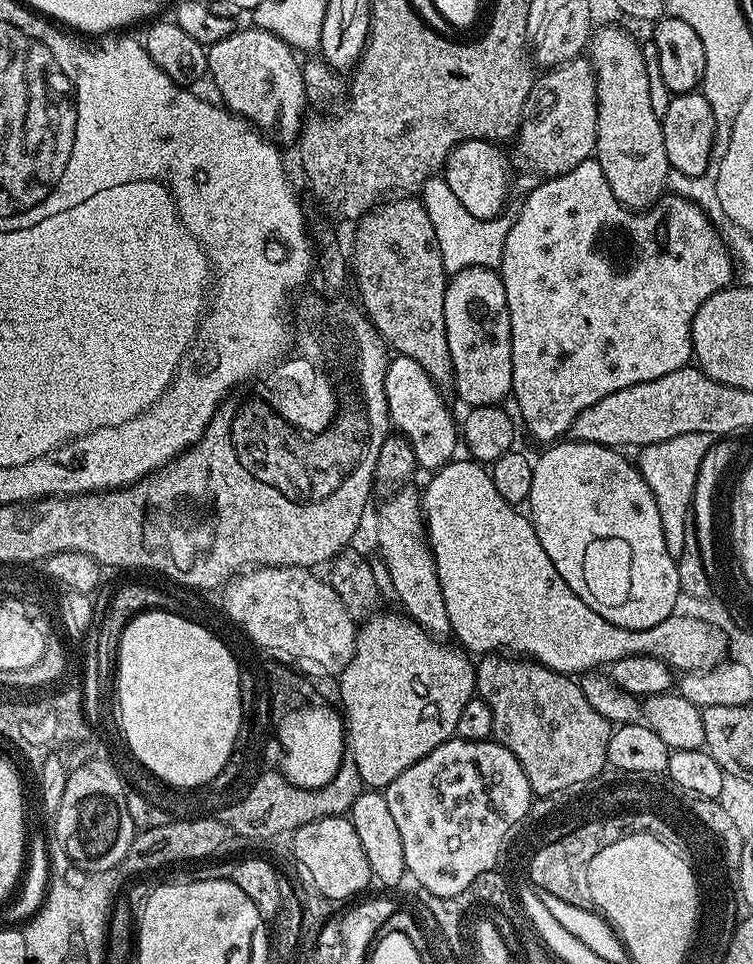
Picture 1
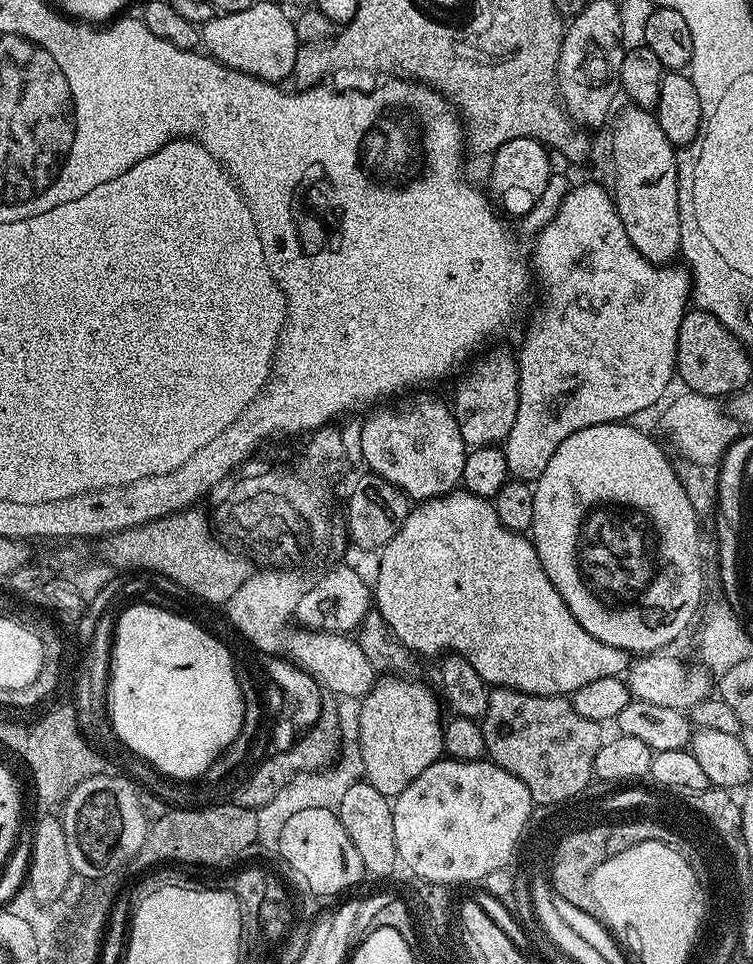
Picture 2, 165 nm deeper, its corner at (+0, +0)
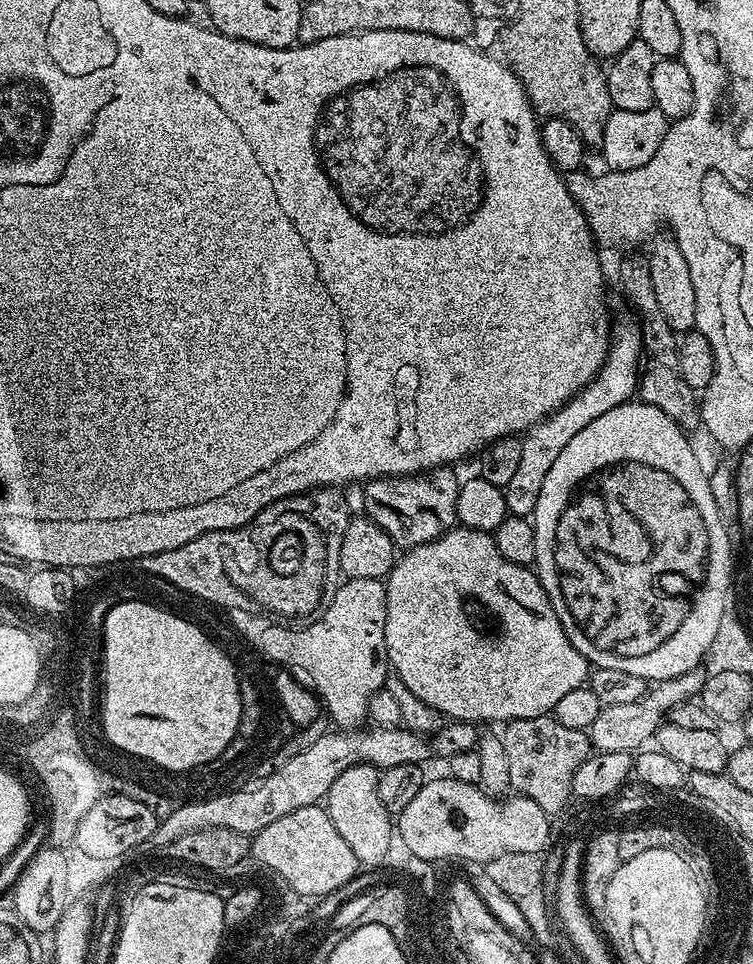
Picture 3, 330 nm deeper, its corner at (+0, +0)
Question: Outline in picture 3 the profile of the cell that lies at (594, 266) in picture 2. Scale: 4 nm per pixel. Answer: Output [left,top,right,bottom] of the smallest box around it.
[504,319,641,517]

